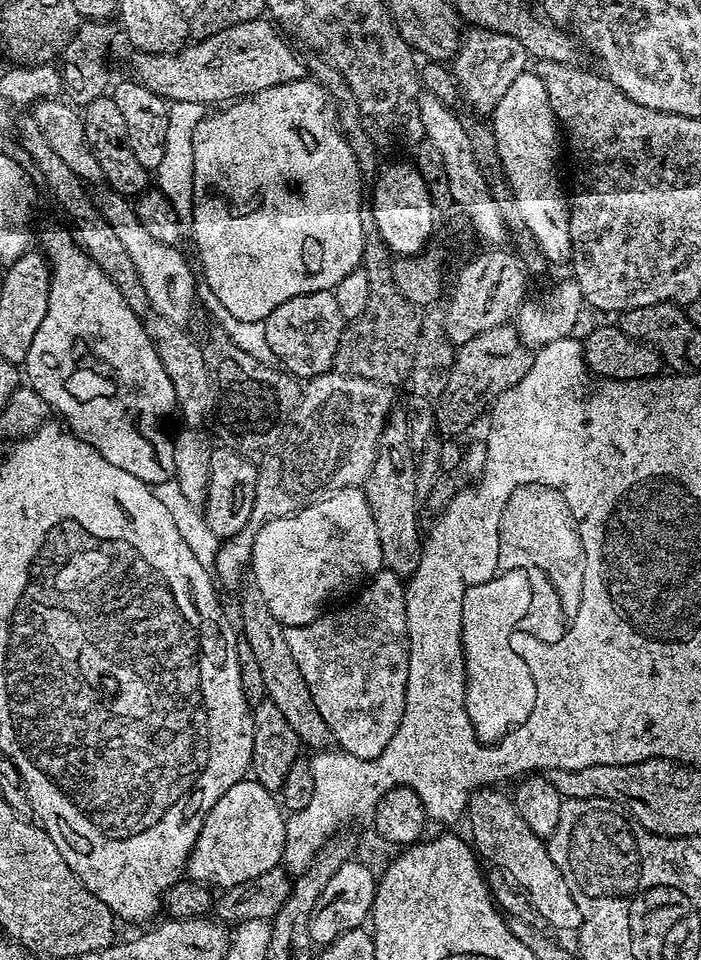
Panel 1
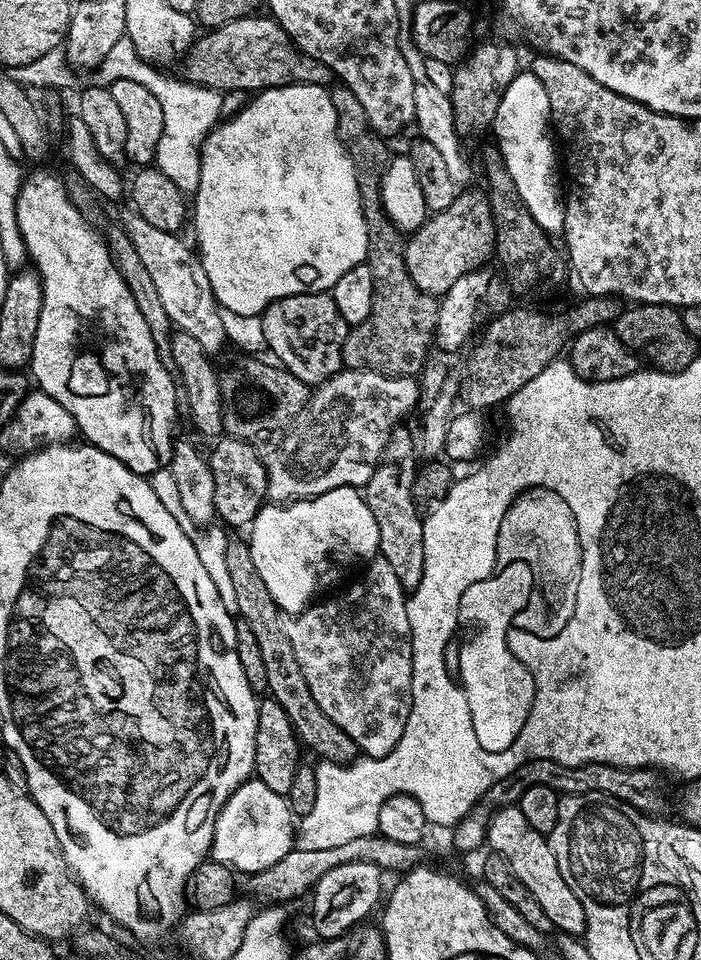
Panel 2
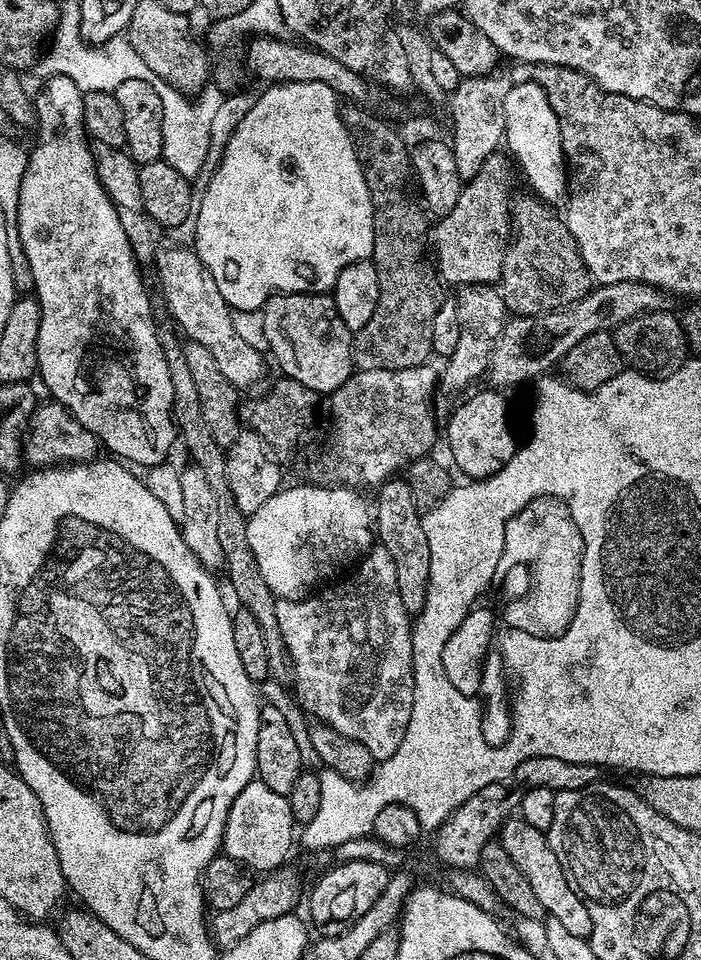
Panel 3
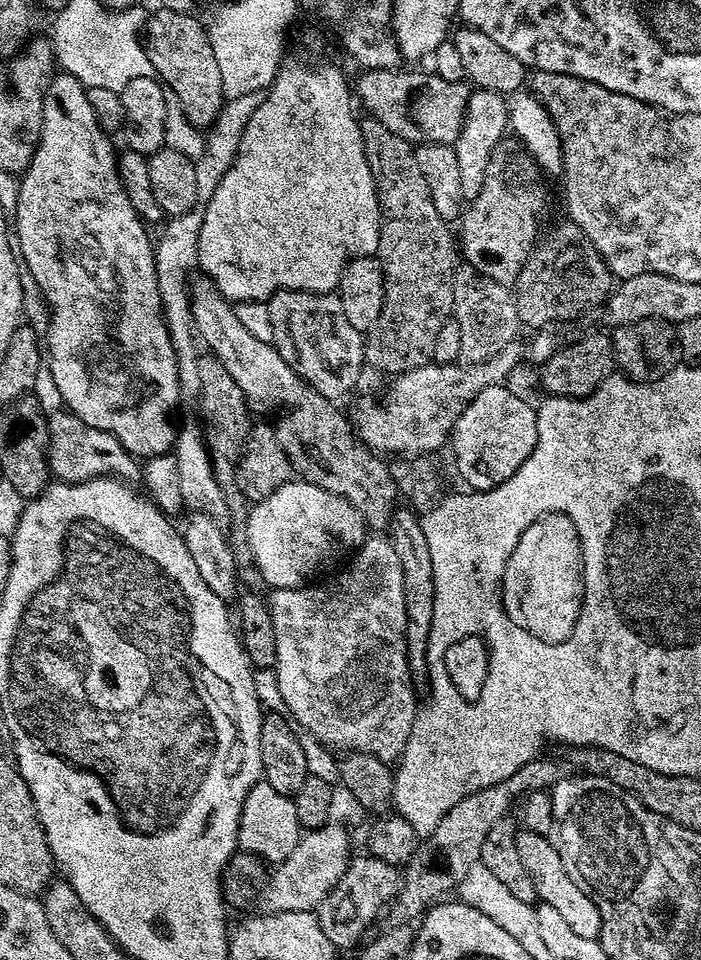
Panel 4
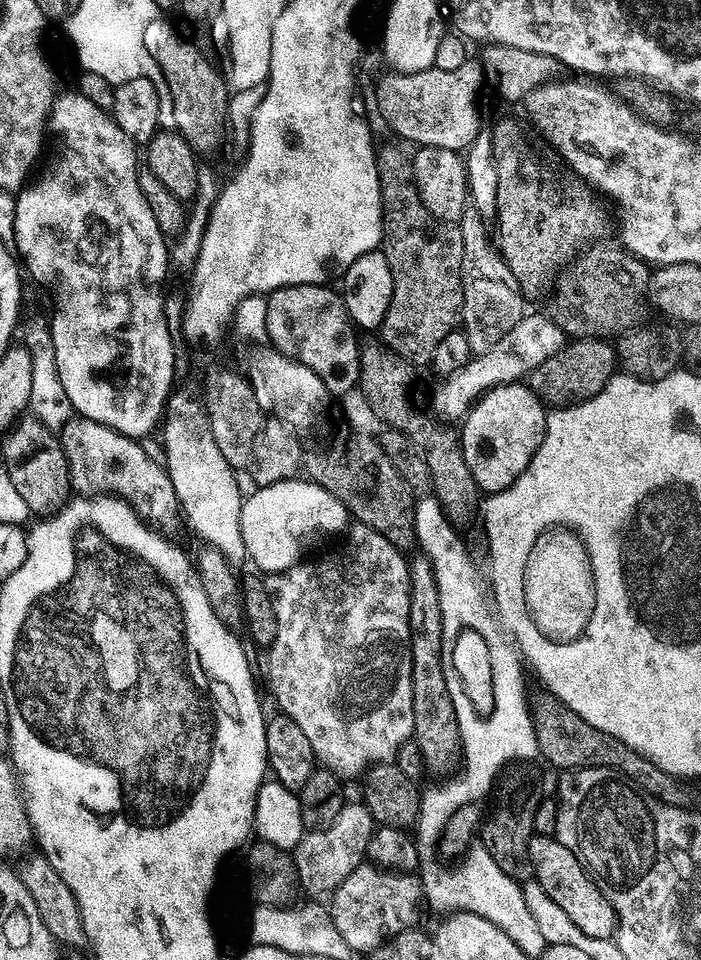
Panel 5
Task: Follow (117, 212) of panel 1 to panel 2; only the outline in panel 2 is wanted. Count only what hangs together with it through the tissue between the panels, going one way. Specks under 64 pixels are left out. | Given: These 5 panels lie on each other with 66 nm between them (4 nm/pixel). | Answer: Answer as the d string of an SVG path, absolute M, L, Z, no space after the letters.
M128 210L122 219L126 235L134 244L135 250L142 258L147 273L151 275L158 295L166 308L169 318L179 331L190 334L210 354L217 354L226 347L224 334L224 318L222 309L214 298L214 290L210 290L210 278L206 278L206 270L202 266L199 255L175 232L158 230L146 222L135 210Z

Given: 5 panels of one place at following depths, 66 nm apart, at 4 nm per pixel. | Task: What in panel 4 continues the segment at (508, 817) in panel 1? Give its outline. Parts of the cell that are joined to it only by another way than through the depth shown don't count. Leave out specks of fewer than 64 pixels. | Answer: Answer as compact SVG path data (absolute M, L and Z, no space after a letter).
M523 830L517 832L514 841L518 848L518 856L522 866L526 866L526 874L534 882L537 897L543 903L554 906L554 910L562 914L563 920L574 929L574 934L578 934L578 938L597 939L602 930L602 914L598 910L595 899L590 895L589 889L566 870L562 858L558 858L558 850L554 850L549 837Z

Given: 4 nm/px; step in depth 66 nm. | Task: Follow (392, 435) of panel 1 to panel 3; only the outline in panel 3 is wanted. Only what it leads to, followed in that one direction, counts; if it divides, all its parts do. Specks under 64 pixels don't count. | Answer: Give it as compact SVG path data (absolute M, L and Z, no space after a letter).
M389 478L379 485L374 500L374 532L378 537L379 547L385 548L394 558L396 567L396 581L398 582L398 598L402 598L402 606L408 611L409 617L414 618L422 610L426 602L426 590L430 582L430 542L426 542L426 530L422 513L414 506L414 494L410 494L410 486L407 479Z

